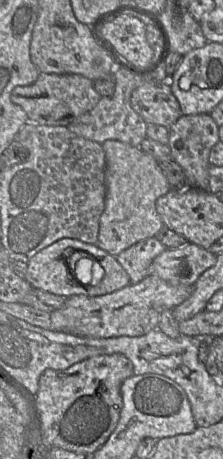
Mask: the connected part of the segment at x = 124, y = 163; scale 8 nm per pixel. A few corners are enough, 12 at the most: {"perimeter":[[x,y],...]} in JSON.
{"perimeter":[[102,143],[97,246],[116,257],[164,226],[171,186],[152,155]]}

